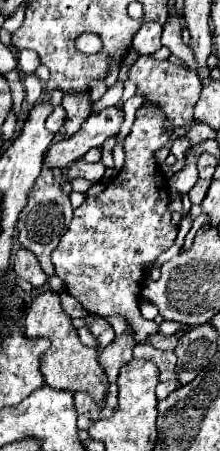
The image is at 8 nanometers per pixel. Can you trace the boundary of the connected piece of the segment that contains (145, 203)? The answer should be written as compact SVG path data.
M143 103L137 109L129 135L123 139L123 169L103 193L85 197L51 255L55 273L65 283L67 293L93 315L121 315L131 325L137 345L147 343L147 339L157 333L157 323L143 319L139 313L145 265L167 251L175 243L179 231L171 221L167 179L155 161L155 151L159 151L171 135L173 127L167 127L167 117L161 107Z

